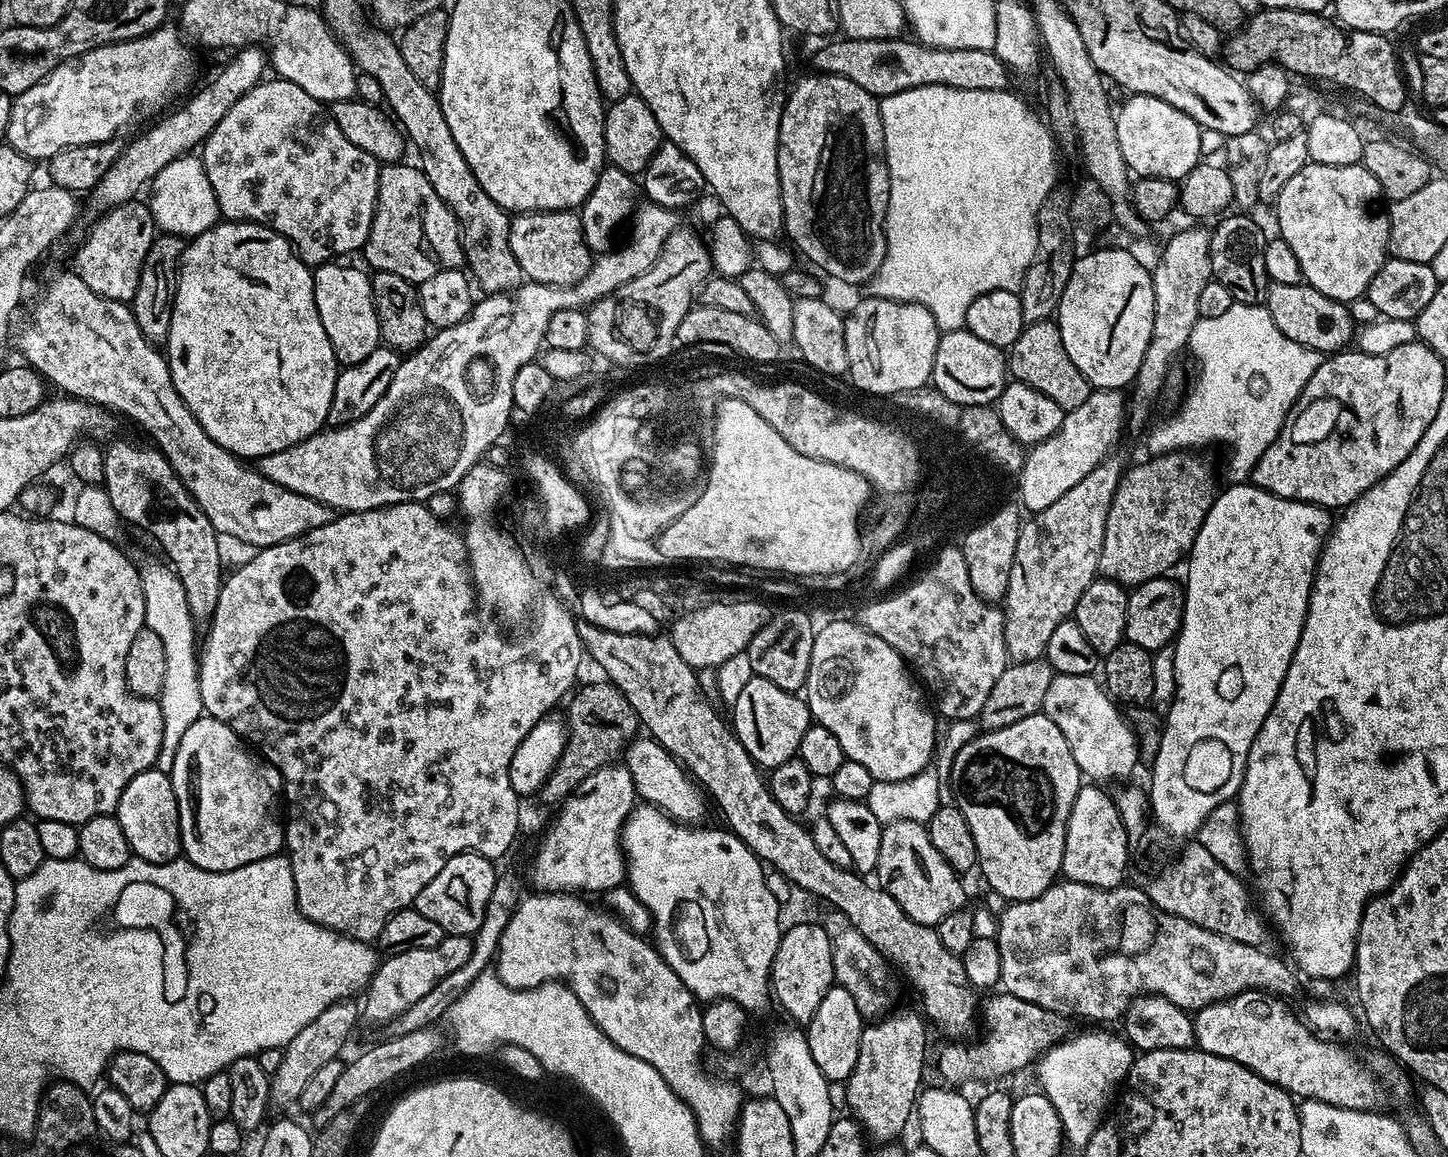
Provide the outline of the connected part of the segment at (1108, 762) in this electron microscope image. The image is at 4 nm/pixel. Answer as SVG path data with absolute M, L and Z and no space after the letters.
M1056 674L1046 690L1043 715L1048 716L1058 730L1062 730L1062 738L1066 738L1074 754L1074 762L1078 762L1081 773L1089 781L1124 782L1138 765L1140 751L1136 745L1136 735L1128 725L1125 713L1119 710L1117 701L1108 695L1095 675Z

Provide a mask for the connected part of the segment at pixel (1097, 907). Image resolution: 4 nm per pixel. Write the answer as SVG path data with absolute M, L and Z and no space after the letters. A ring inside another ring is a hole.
M1061 879L1038 894L1038 898L1009 903L998 917L1000 925L994 931L998 954L1002 954L1003 991L1060 1016L1116 1021L1123 1017L1135 996L1161 996L1183 1012L1195 1014L1214 1002L1249 990L1263 990L1284 998L1295 994L1297 973L1287 959L1279 960L1263 952L1263 947L1219 936L1194 922L1186 922L1186 918L1166 914L1154 906L1143 887L1128 887L1095 888Z

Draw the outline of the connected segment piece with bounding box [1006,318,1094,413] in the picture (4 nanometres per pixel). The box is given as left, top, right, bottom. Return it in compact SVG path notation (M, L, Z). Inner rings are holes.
M1055 319L1025 323L1022 334L1018 334L1018 342L1014 342L1006 352L1008 375L1011 379L1022 382L1026 386L1034 386L1046 398L1058 402L1065 413L1074 411L1094 391L1088 379L1070 362L1070 354L1066 354L1066 346L1062 346L1062 334Z

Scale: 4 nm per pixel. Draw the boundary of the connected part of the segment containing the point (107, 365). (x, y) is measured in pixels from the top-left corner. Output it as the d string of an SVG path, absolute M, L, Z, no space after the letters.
M75 271L56 272L49 278L48 285L45 286L44 293L40 296L40 301L32 308L32 317L29 318L28 325L20 332L20 352L24 355L23 363L39 372L51 387L53 384L54 387L61 388L64 391L61 393L65 397L87 400L89 404L98 404L121 417L123 417L122 415L129 416L138 427L145 428L156 439L153 440L155 447L159 448L162 455L168 459L174 474L178 474L178 478L184 483L186 490L194 498L194 502L198 502L202 514L206 514L206 518L210 518L214 530L221 537L233 536L234 539L241 540L239 542L241 545L259 550L281 544L284 540L293 540L296 536L306 534L318 526L326 526L334 518L333 509L326 507L322 502L318 502L314 498L306 498L306 494L294 494L294 490L286 490L282 486L278 486L278 482L270 482L270 478L266 478L255 467L247 468L244 465L247 463L241 457L234 456L222 446L218 446L218 442L214 442L214 438L210 438L210 434L206 434L206 430L202 430L202 426L196 421L194 414L190 414L190 410L182 402L182 394L178 394L178 390L174 390L174 382L170 378L165 353L157 345L151 344L142 334L142 330L138 330L138 322L134 318L131 307L125 301L102 298L102 294L94 294L94 290L90 290L90 286L86 286L86 282L82 282L82 278L76 275Z

